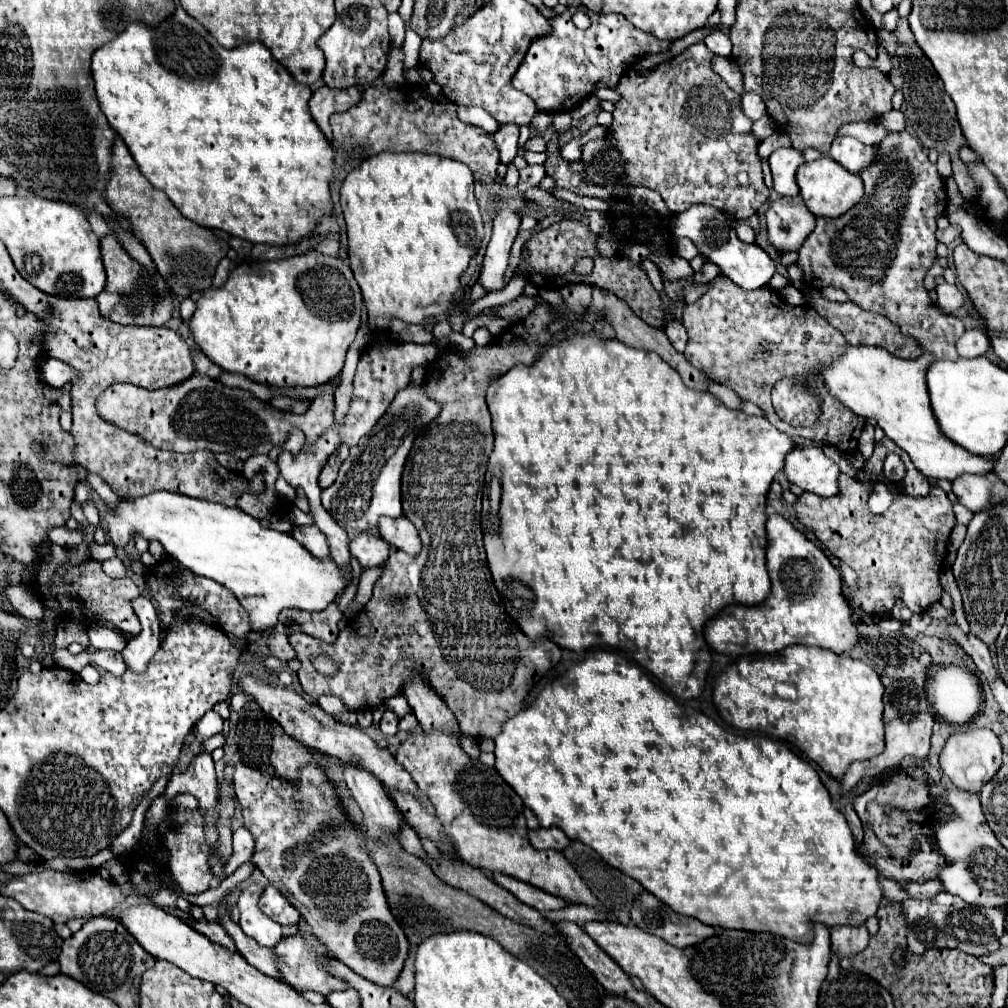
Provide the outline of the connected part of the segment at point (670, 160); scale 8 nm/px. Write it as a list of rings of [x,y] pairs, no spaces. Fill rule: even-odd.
[[[698,42],[654,70],[638,74],[634,68],[628,68],[614,88],[620,100],[614,102],[614,120],[606,138],[624,160],[628,182],[660,192],[674,214],[686,212],[694,204],[708,204],[730,210],[738,220],[746,220],[768,200],[768,188],[762,180],[762,162],[756,152],[758,140],[752,136],[752,120],[742,114],[740,94],[712,70],[710,60],[712,52],[704,42]]]

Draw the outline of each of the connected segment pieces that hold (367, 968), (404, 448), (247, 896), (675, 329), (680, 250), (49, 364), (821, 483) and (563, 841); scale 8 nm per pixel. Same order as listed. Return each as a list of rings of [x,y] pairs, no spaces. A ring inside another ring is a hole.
[[[238,762],[234,768],[234,790],[242,808],[244,826],[254,836],[254,866],[268,878],[270,886],[284,894],[284,898],[300,912],[312,934],[334,958],[344,962],[356,974],[380,986],[390,986],[408,958],[410,944],[390,912],[380,872],[366,850],[366,840],[360,834],[358,822],[350,818],[350,812],[340,802],[336,782],[330,782],[324,770],[316,764],[302,766],[300,778],[288,782],[282,776],[260,774],[244,762]]]
[[[424,384],[398,390],[394,402],[376,422],[372,432],[350,448],[350,456],[342,462],[336,482],[322,490],[322,504],[340,526],[376,528],[380,516],[402,516],[400,486],[404,464],[416,436],[436,418],[436,414],[440,414],[440,404],[426,394]]]
[[[252,884],[238,898],[240,928],[244,930],[244,934],[254,938],[258,944],[266,948],[274,948],[282,938],[282,926],[260,912],[258,908],[260,894],[262,894],[262,888],[258,884]]]
[[[670,320],[670,322],[666,322],[664,330],[666,330],[666,336],[668,336],[668,340],[672,342],[672,346],[674,346],[678,352],[684,352],[684,346],[686,346],[686,328],[682,326],[682,322]]]
[[[676,238],[676,254],[680,254],[680,256],[686,258],[686,260],[692,260],[692,258],[698,256],[700,252],[698,252],[698,248],[696,248],[690,240],[686,240],[686,238]]]
[[[48,358],[40,368],[42,368],[42,378],[54,388],[70,386],[78,378],[76,368],[72,368],[70,364],[64,364],[60,360],[54,360],[54,358]]]
[[[798,446],[796,450],[788,452],[782,472],[790,484],[796,484],[804,492],[824,498],[838,492],[840,470],[836,462],[822,454],[820,446]]]
[[[552,826],[552,828],[538,828],[538,830],[528,830],[528,840],[536,850],[564,850],[564,846],[568,846],[568,838],[566,834]]]

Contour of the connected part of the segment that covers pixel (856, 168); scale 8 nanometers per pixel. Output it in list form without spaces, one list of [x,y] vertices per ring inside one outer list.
[[[836,136],[836,140],[832,142],[832,148],[830,148],[830,156],[840,166],[844,166],[848,172],[860,174],[866,166],[874,164],[874,160],[878,156],[878,148],[866,146],[852,136]]]

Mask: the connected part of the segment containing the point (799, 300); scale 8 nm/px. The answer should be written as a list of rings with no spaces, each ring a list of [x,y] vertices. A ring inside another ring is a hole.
[[[788,284],[782,292],[780,292],[790,304],[804,304],[806,300],[804,300],[804,294],[796,288],[796,286],[792,286],[792,284]]]

